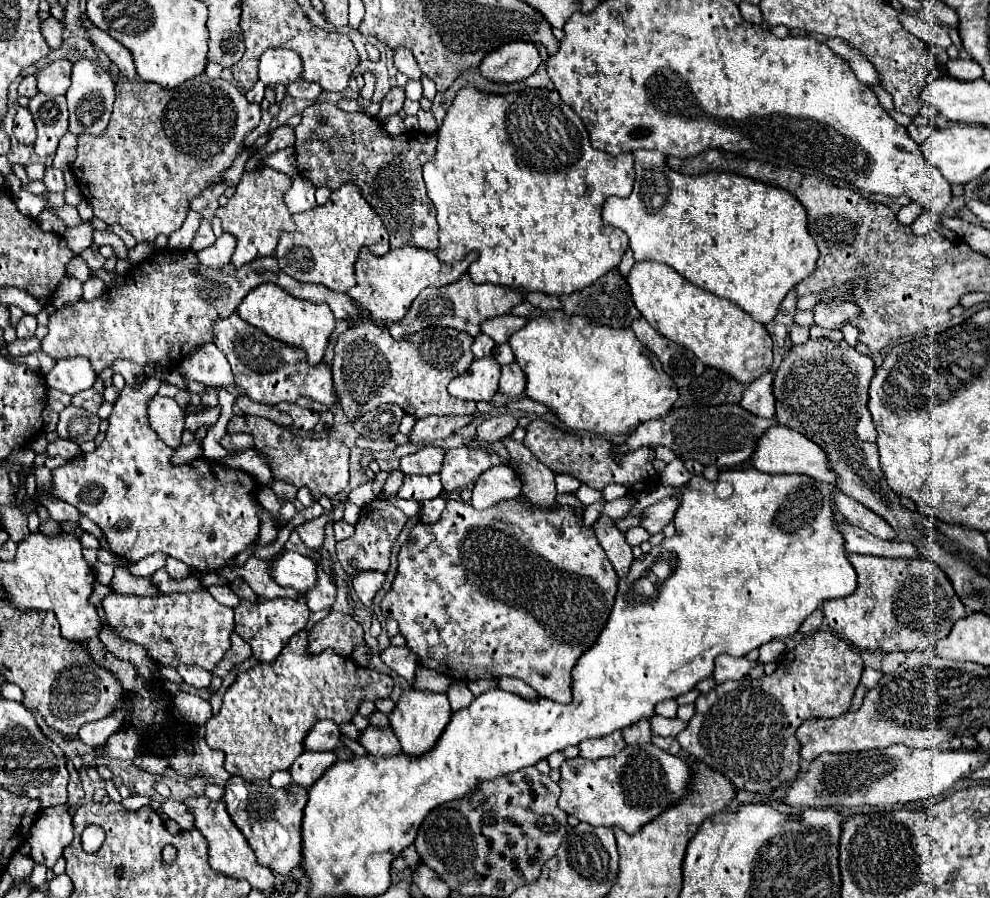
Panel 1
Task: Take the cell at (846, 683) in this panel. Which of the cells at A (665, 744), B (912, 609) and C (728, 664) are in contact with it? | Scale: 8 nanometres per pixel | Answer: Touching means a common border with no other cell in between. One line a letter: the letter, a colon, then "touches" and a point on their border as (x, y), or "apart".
A: touches (679, 744)
B: touches (846, 640)
C: touches (732, 680)

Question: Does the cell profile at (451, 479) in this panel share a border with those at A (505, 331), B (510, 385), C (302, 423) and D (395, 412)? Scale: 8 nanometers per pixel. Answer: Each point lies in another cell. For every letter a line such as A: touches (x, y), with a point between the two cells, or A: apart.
A: apart
B: apart
C: apart
D: apart

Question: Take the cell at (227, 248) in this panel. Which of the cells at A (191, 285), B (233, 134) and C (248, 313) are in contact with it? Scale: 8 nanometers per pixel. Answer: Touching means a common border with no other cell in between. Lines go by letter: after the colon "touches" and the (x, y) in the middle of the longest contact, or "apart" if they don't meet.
A: touches (207, 265)
B: apart
C: apart

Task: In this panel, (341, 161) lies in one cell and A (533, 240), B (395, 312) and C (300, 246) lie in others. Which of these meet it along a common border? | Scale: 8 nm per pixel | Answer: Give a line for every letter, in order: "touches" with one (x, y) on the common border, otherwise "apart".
A: touches (428, 194)
B: touches (415, 246)
C: touches (370, 205)

